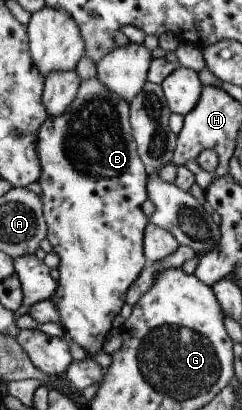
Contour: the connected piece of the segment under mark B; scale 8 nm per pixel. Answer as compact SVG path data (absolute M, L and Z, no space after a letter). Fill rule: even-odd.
M97 76L84 79L81 82L79 91L75 101L68 106L57 117L48 117L44 125L41 126L41 134L39 137L39 157L41 158L42 174L39 178L41 187L41 197L45 206L45 219L49 226L48 239L53 246L53 250L61 256L61 265L59 266L59 280L57 292L51 298L51 301L57 306L61 312L61 324L64 332L70 336L80 347L82 347L87 356L93 358L94 355L106 350L106 338L110 338L110 330L114 318L122 312L122 306L126 304L126 295L130 287L141 276L142 271L147 268L150 263L145 253L145 230L150 224L150 216L143 210L142 205L149 198L148 180L150 170L148 161L141 159L138 152L137 142L133 135L133 126L131 125L131 103L119 96L113 90L110 90Z

